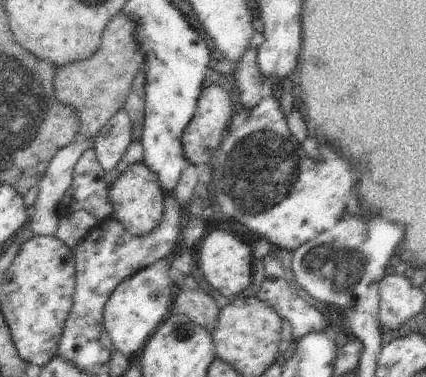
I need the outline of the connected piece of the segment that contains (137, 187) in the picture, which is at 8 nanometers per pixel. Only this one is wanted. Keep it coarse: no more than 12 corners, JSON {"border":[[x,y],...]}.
{"border":[[144,162],[109,190],[113,216],[146,236],[164,216],[162,184]]}

